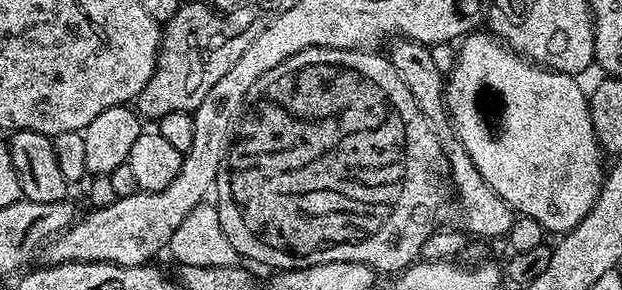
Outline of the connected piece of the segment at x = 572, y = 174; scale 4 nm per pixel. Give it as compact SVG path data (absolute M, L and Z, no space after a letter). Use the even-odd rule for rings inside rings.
M476 30L470 33L463 42L463 49L461 47L458 49L457 59L445 80L445 108L449 113L450 123L452 125L455 123L454 135L463 143L463 148L469 154L469 158L473 158L473 166L477 166L481 178L485 178L485 182L489 186L493 186L493 190L498 196L519 216L528 216L541 222L541 226L548 233L566 234L573 231L597 202L605 179L605 163L603 164L605 156L593 130L588 93L585 88L583 92L582 86L578 84L580 81L576 77L566 76L563 72L552 72L550 68L544 68L531 63L530 60L523 59L518 52L511 51L508 45L500 42L494 35L488 34L486 31Z

